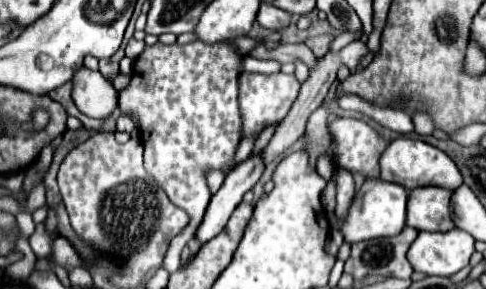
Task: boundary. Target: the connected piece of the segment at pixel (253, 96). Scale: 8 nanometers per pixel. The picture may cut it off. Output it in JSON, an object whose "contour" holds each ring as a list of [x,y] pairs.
{"contour":[[[244,73],[240,77],[240,109],[244,119],[244,135],[260,133],[270,123],[280,123],[284,115],[290,111],[300,83],[294,75],[274,73],[274,75],[260,75],[260,73]]]}

